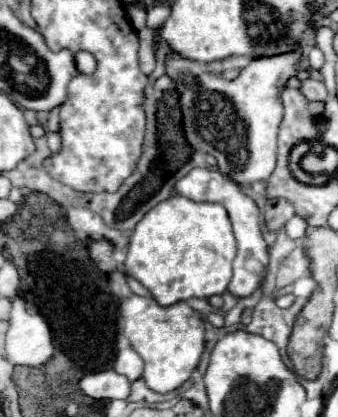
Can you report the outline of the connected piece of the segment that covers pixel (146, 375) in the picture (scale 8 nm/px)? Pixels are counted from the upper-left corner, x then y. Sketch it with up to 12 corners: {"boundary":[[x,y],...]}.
{"boundary":[[120,299],[116,357],[134,347],[142,379],[168,393],[190,379],[204,351],[204,321],[186,301],[162,307]]}

